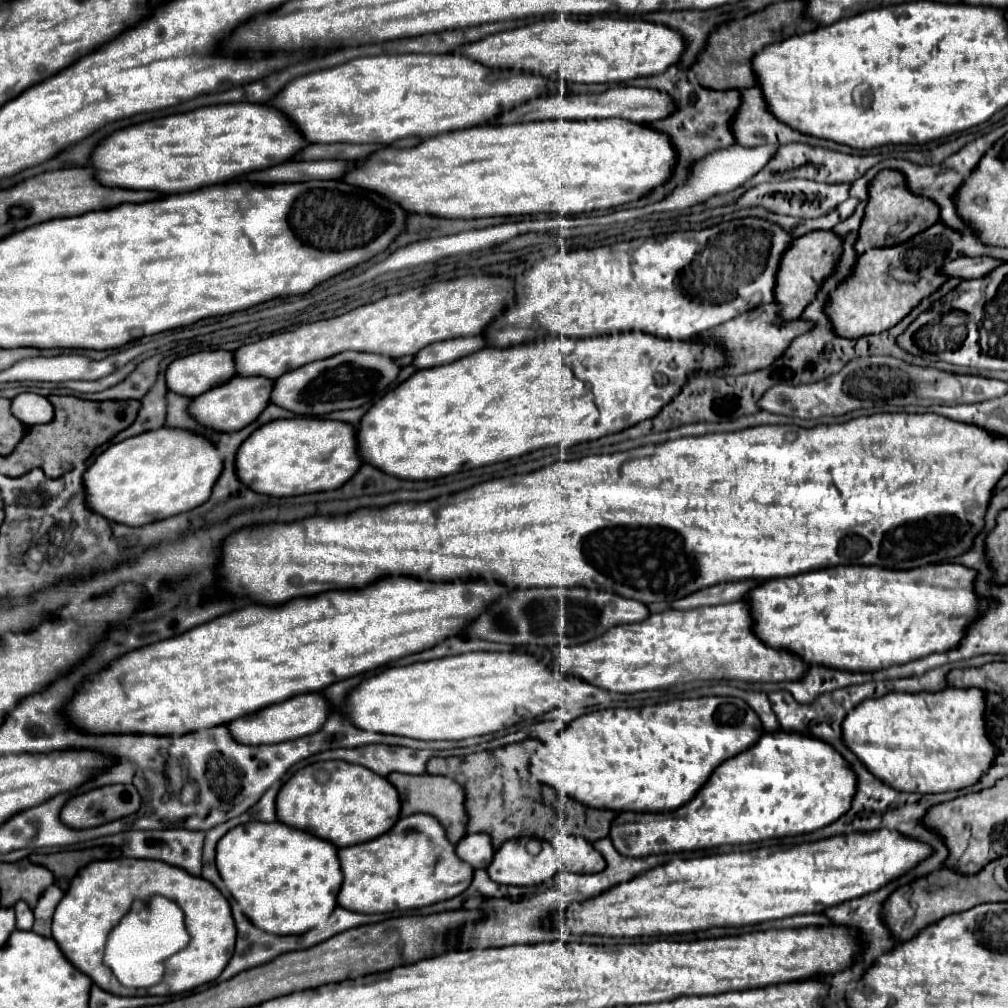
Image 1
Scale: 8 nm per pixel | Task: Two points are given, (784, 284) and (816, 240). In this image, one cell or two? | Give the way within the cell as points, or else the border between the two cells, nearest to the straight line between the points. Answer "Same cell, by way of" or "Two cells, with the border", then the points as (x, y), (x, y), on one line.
Same cell, by way of (801, 263)

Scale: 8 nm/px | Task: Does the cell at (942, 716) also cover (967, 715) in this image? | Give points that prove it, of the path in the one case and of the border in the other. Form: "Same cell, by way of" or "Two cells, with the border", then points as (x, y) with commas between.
Same cell, by way of (950, 702)

